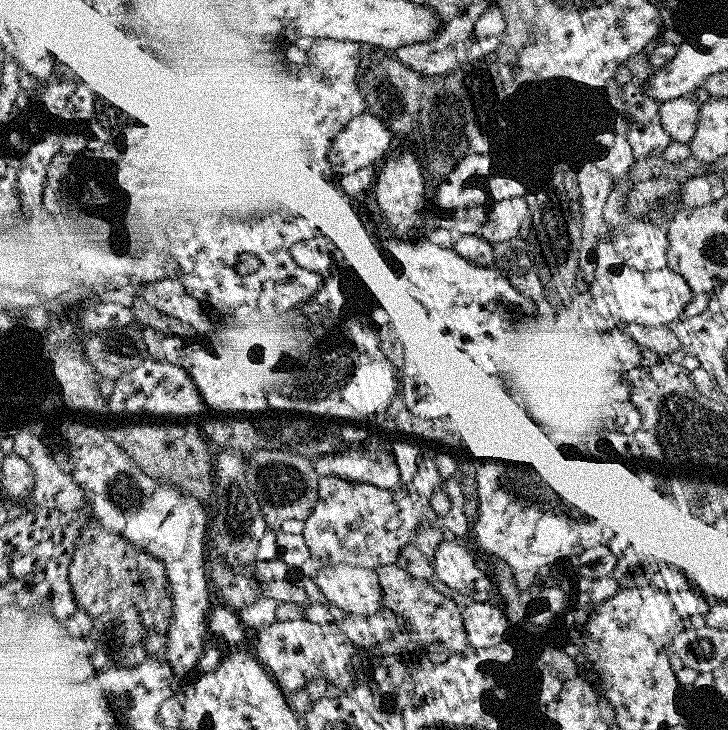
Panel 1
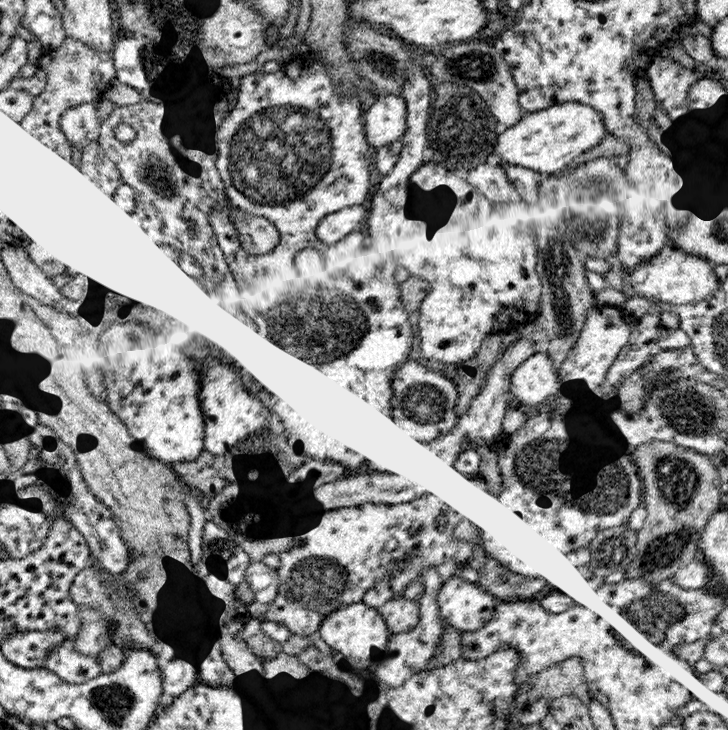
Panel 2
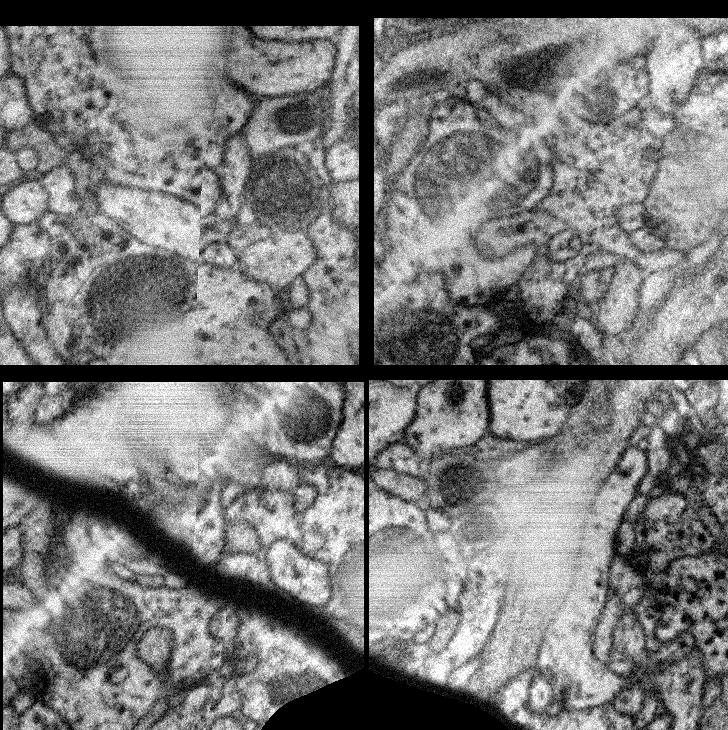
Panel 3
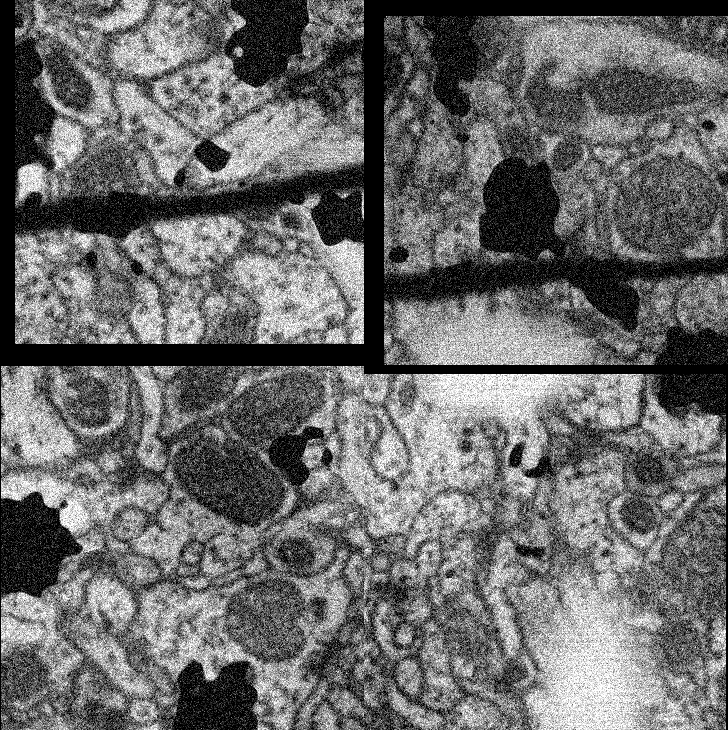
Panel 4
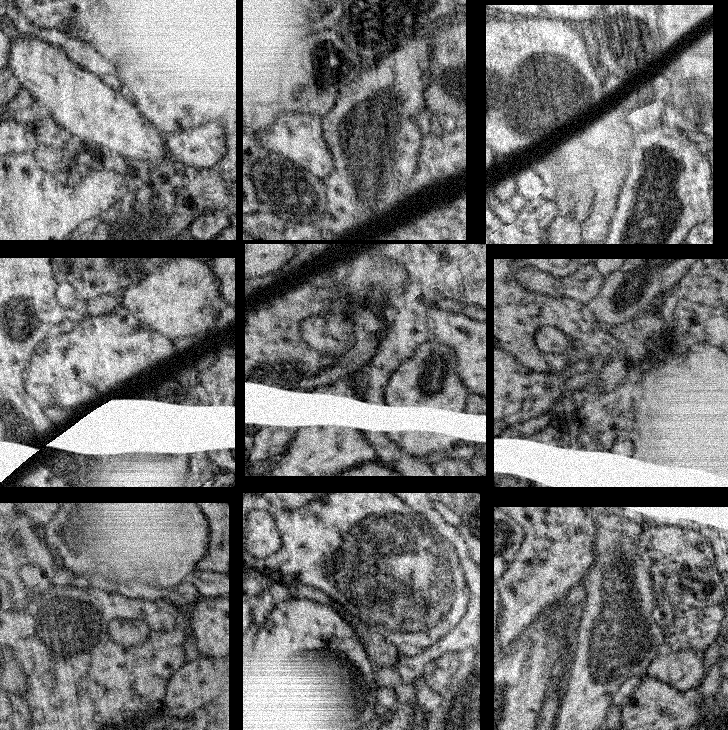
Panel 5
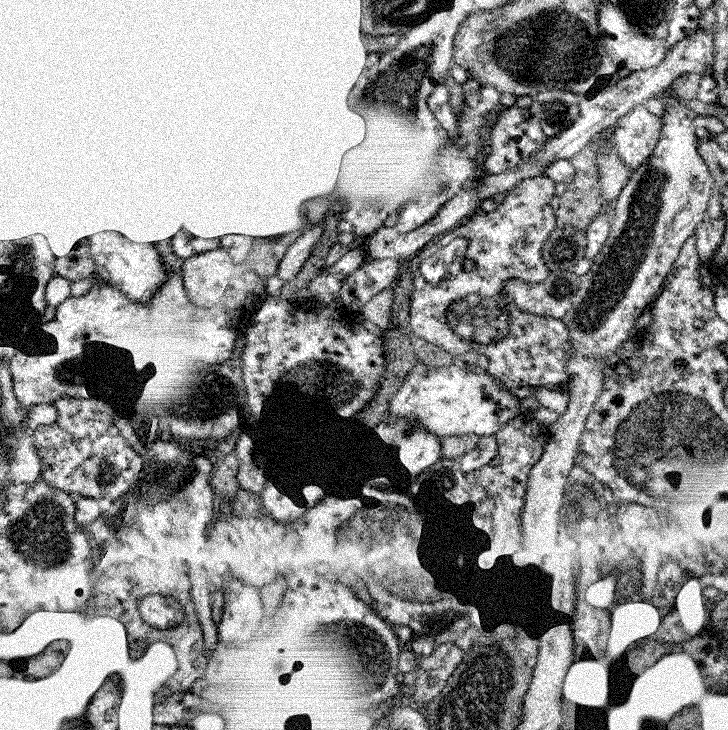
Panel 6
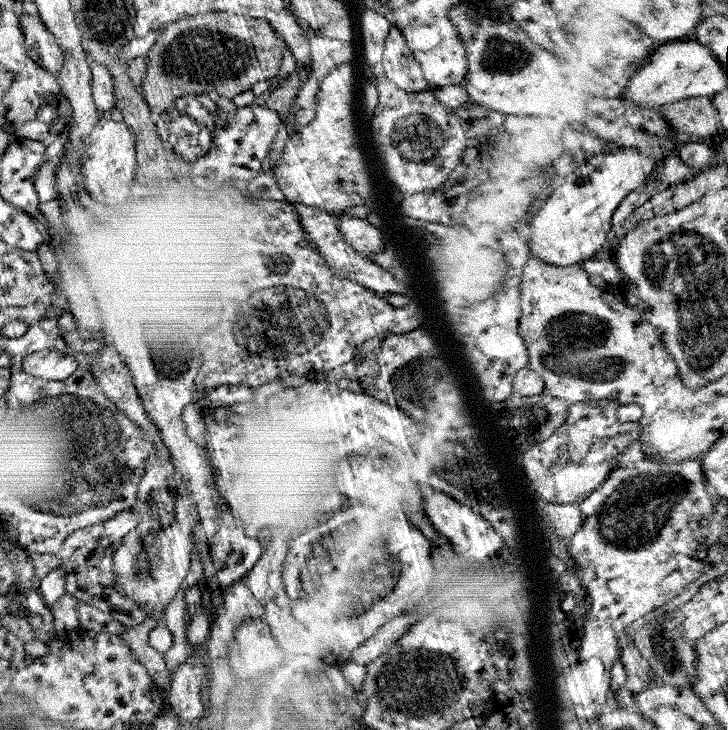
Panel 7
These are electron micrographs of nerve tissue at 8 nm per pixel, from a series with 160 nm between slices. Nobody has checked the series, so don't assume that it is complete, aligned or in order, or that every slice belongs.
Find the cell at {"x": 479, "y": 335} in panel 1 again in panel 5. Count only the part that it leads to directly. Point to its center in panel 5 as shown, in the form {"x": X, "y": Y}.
{"x": 183, "y": 297}

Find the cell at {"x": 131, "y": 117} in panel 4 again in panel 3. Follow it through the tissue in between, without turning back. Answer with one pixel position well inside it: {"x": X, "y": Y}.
{"x": 234, "y": 173}

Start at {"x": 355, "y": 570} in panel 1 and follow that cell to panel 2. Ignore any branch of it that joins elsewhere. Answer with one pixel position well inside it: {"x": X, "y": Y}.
{"x": 355, "y": 630}

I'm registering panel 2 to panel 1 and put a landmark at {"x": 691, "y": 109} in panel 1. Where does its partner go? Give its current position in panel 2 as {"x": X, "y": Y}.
{"x": 711, "y": 87}

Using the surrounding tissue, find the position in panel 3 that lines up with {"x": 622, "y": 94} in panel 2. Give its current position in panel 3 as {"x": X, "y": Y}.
{"x": 118, "y": 190}

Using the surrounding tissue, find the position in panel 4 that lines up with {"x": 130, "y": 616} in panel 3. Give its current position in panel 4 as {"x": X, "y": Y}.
{"x": 235, "y": 612}

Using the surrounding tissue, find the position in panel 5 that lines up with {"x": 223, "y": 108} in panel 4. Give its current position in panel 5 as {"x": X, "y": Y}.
{"x": 166, "y": 101}

